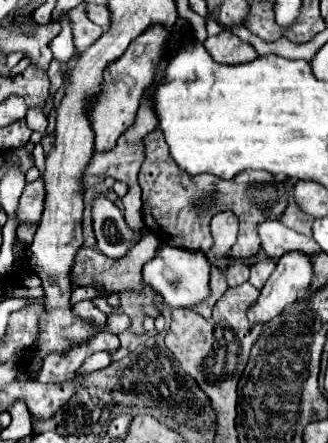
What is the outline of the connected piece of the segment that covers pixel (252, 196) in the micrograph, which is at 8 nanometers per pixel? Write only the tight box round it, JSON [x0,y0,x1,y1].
[138,130,288,258]

